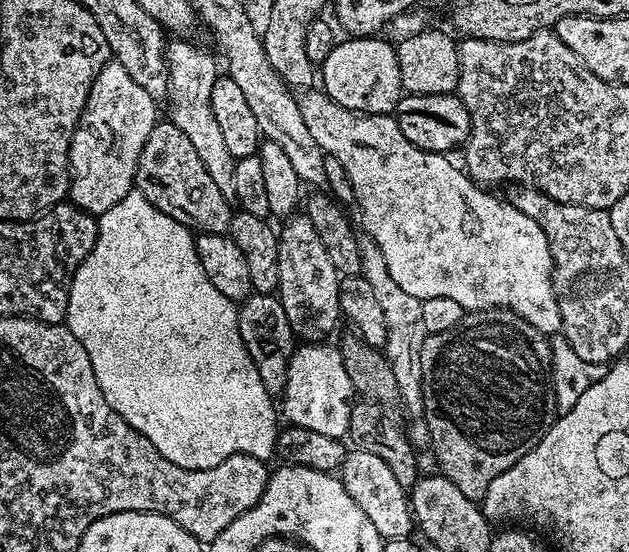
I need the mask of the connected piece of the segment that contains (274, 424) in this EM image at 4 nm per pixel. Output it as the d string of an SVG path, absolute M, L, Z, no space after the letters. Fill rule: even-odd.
M131 192L124 196L114 207L97 215L98 235L92 252L76 268L74 279L70 285L70 299L66 313L65 326L70 329L72 336L84 344L84 352L88 352L88 360L92 360L92 368L96 376L96 384L100 384L100 392L104 392L104 400L108 400L110 407L127 422L136 432L143 434L164 456L164 460L172 460L180 468L189 470L207 470L216 468L228 456L233 454L247 454L253 458L263 460L273 459L278 445L278 431L280 429L280 414L276 409L275 399L264 388L264 380L260 380L260 372L256 372L256 364L240 336L238 327L238 306L231 302L224 292L219 292L216 284L208 280L204 268L200 264L200 256L196 252L195 235L189 226L172 220L160 208L156 208L143 194Z

